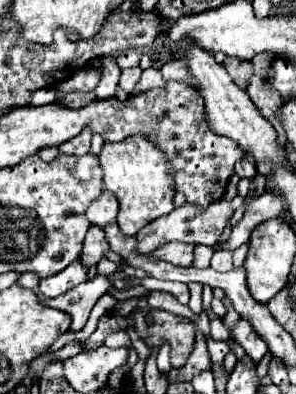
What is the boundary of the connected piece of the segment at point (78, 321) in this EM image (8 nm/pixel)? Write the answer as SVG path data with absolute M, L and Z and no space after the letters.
M96 274L94 280L88 280L88 282L82 282L80 286L74 286L72 290L68 290L66 294L58 296L58 298L47 299L37 288L34 292L40 298L40 301L52 308L58 308L58 310L64 310L66 314L70 314L72 318L72 326L70 330L78 332L84 328L86 320L88 320L88 314L92 310L92 306L96 304L96 300L100 296L104 296L106 292L110 290L110 282L108 282L108 276L106 274Z

